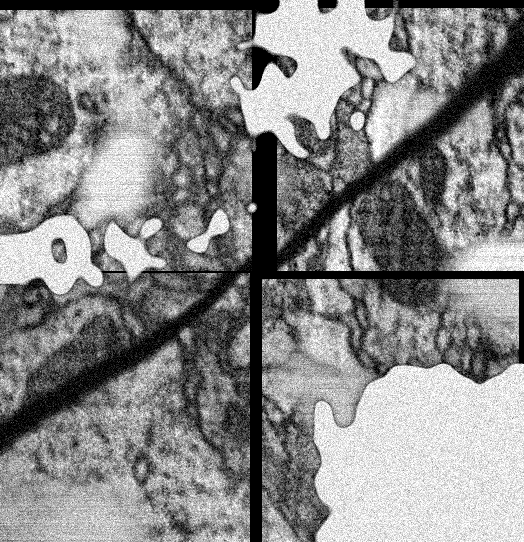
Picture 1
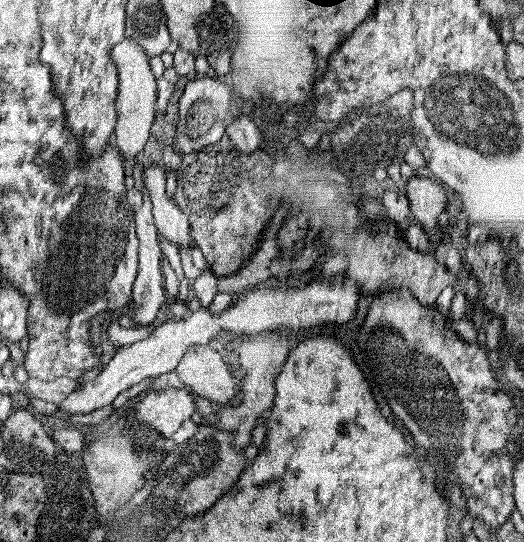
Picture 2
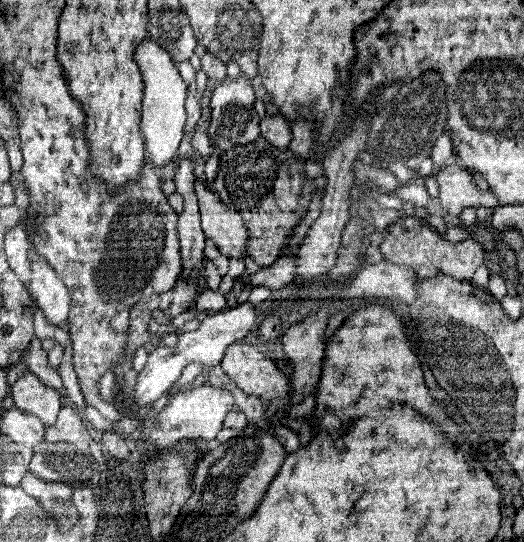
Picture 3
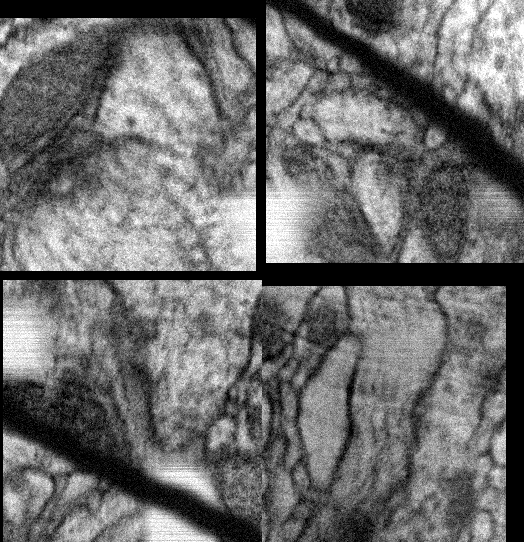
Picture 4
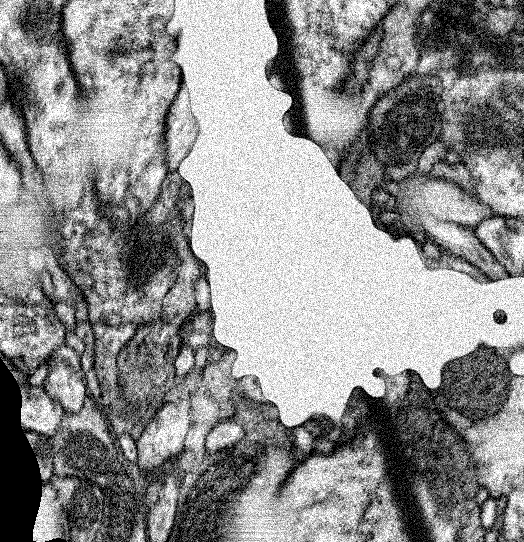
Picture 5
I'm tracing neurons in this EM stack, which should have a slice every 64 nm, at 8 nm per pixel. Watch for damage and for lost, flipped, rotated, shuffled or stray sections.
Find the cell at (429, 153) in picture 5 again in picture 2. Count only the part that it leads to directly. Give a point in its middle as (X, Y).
(414, 160)

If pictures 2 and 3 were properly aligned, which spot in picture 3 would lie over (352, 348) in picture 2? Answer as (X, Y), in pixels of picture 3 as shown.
(396, 323)

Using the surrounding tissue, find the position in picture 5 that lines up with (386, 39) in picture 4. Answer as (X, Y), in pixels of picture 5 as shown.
(130, 301)

